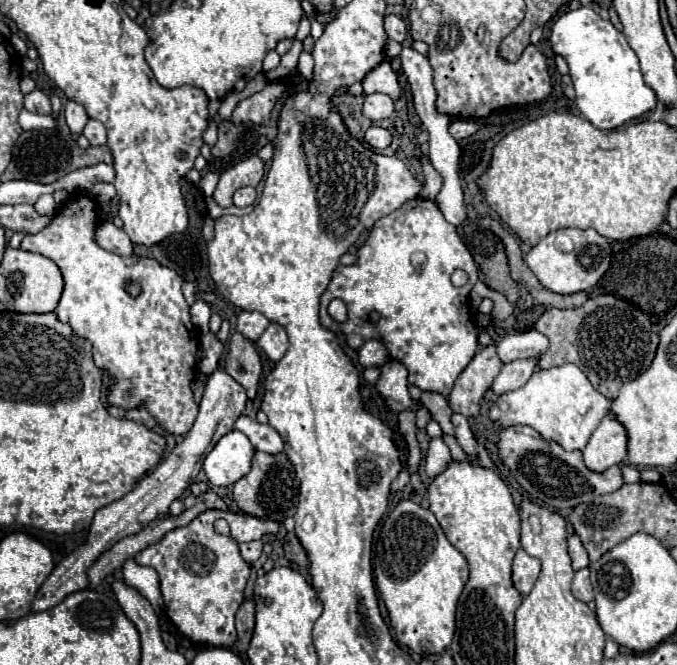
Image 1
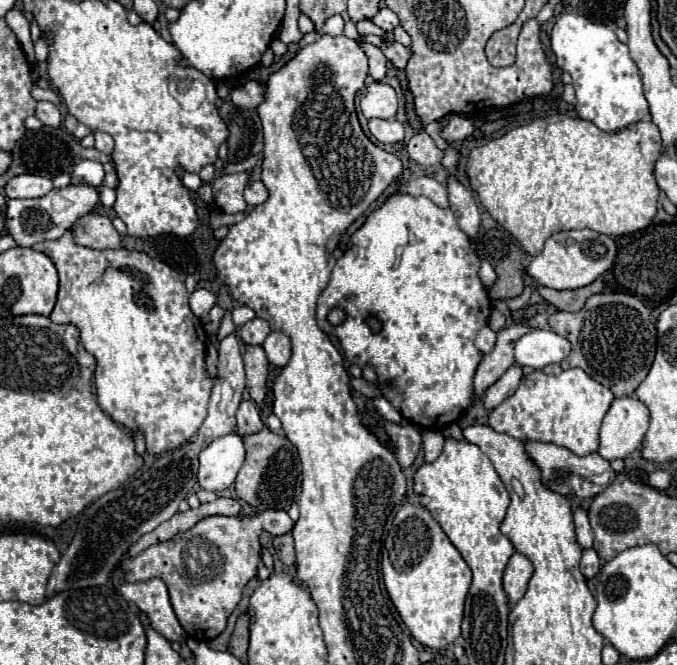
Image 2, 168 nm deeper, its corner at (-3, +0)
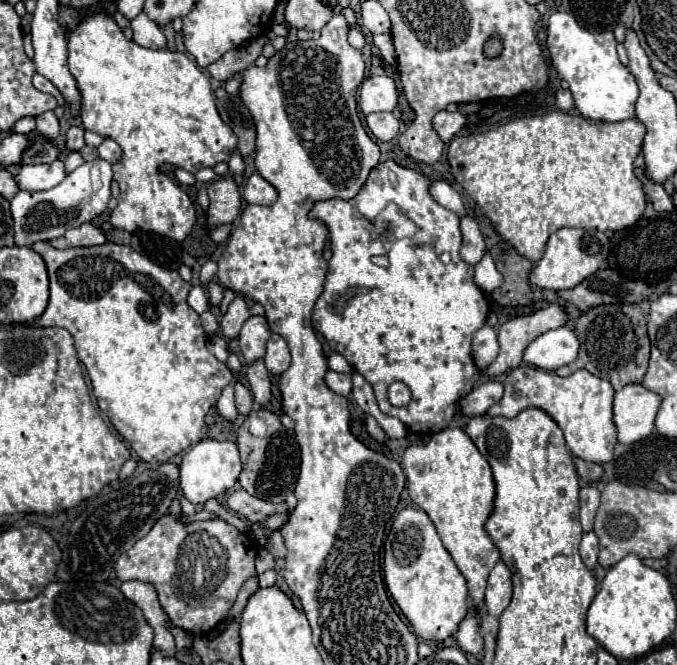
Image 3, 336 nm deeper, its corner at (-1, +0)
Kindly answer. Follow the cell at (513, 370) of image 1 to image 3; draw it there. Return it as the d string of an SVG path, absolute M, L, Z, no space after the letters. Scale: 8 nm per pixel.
M488 380L462 398L460 410L466 416L482 416L492 404L496 404L496 400L500 400L502 394L504 394L504 384L498 380Z

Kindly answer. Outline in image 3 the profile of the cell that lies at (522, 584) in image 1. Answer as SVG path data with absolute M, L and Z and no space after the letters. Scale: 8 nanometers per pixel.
M500 560L488 578L486 588L486 608L490 616L500 616L504 608L512 600L512 572L508 572L508 566Z

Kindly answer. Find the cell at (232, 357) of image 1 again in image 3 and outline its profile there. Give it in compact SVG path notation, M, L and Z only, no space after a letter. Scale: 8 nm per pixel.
M254 360L252 364L248 364L246 368L246 378L254 396L254 402L258 406L266 406L270 402L270 378L268 378L268 370L264 366L264 360Z

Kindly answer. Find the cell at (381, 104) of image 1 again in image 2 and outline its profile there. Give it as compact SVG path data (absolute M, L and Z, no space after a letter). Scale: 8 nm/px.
M370 82L360 96L362 114L370 118L394 118L398 110L398 96L386 82Z

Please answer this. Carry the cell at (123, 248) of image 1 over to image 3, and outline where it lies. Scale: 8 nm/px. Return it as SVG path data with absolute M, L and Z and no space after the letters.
M82 224L82 226L78 226L78 228L72 228L72 230L68 230L62 238L58 238L58 240L54 240L52 244L56 246L56 248L74 248L74 246L100 246L100 244L106 244L108 240L106 240L106 236L104 236L104 232L98 228L98 226L94 226L94 224Z

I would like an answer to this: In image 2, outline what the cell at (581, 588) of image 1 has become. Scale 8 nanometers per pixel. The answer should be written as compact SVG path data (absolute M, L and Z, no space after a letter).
M588 548L588 550L582 550L582 562L580 562L580 570L586 578L592 578L598 574L600 570L600 558L596 554L594 548Z

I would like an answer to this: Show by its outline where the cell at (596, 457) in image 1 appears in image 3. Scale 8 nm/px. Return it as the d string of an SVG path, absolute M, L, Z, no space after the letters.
M640 384L624 386L614 396L614 426L620 444L644 440L654 430L654 418L660 406L658 394Z

